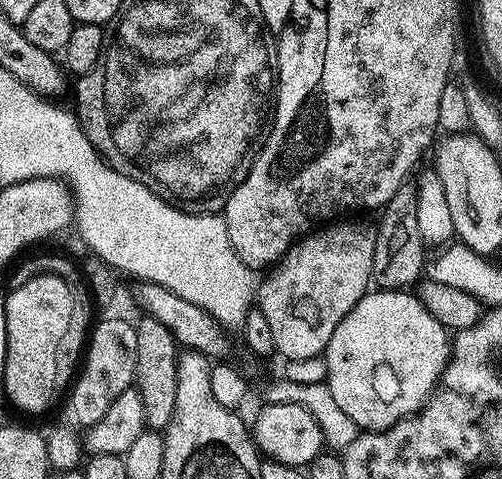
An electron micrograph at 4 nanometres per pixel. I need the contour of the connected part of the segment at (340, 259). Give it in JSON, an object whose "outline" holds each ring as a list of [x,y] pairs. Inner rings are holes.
{"outline":[[[341,222],[326,223],[295,240],[256,289],[256,307],[263,310],[271,326],[276,355],[285,360],[322,355],[335,326],[370,291],[377,233],[365,224],[337,223]]]}

